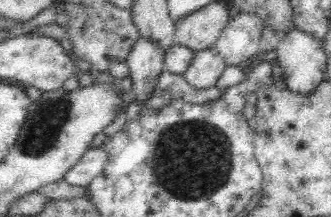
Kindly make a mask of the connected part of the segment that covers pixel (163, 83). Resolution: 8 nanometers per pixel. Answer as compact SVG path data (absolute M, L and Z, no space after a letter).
M164 68L158 74L155 86L169 93L172 98L180 98L187 102L202 103L220 95L217 86L198 89L190 85L182 74L168 71Z

